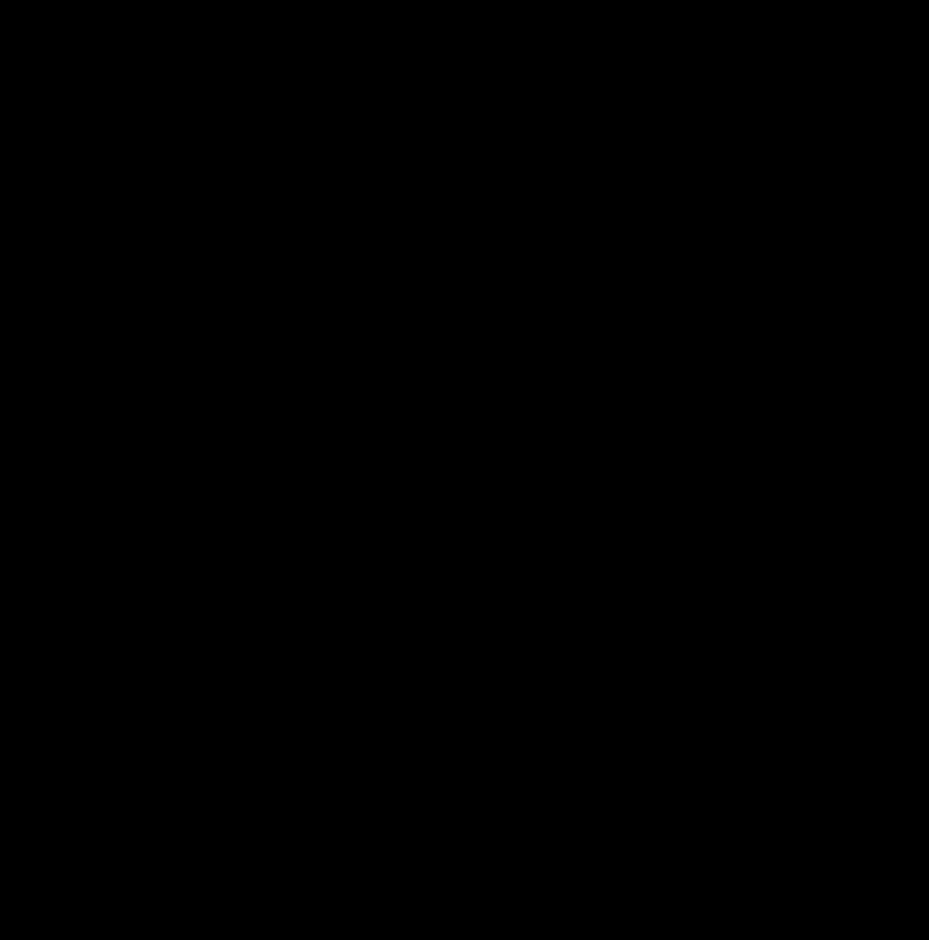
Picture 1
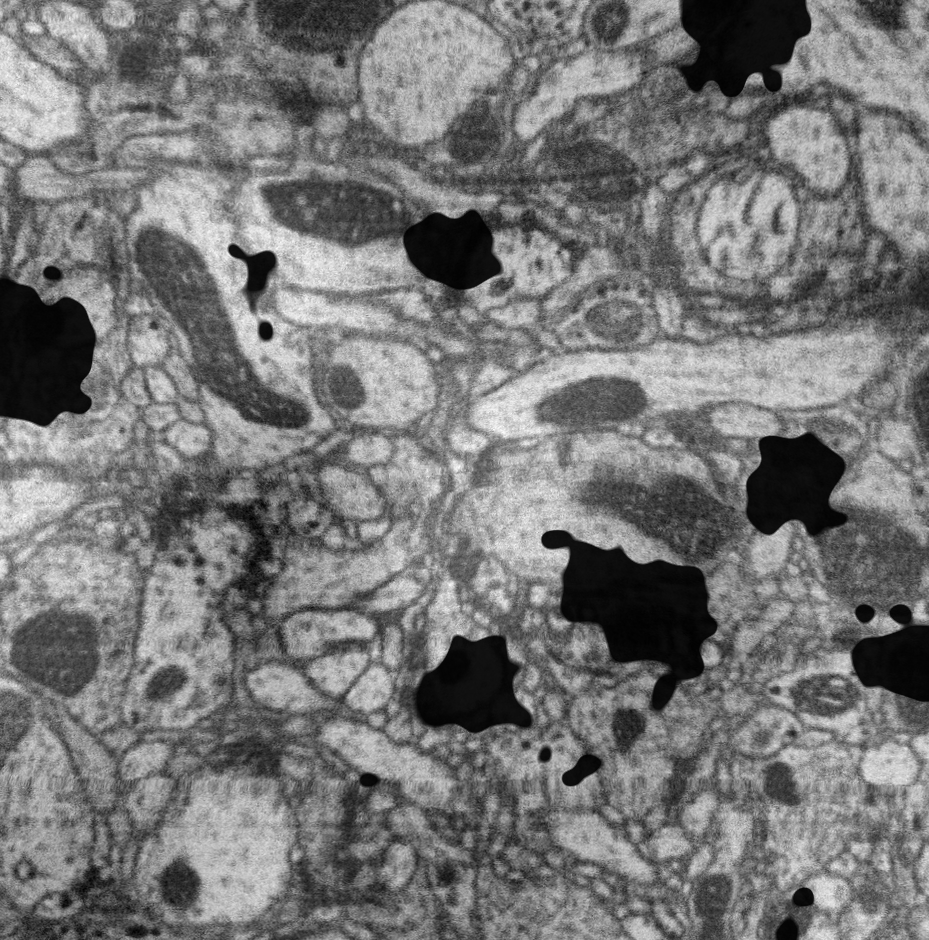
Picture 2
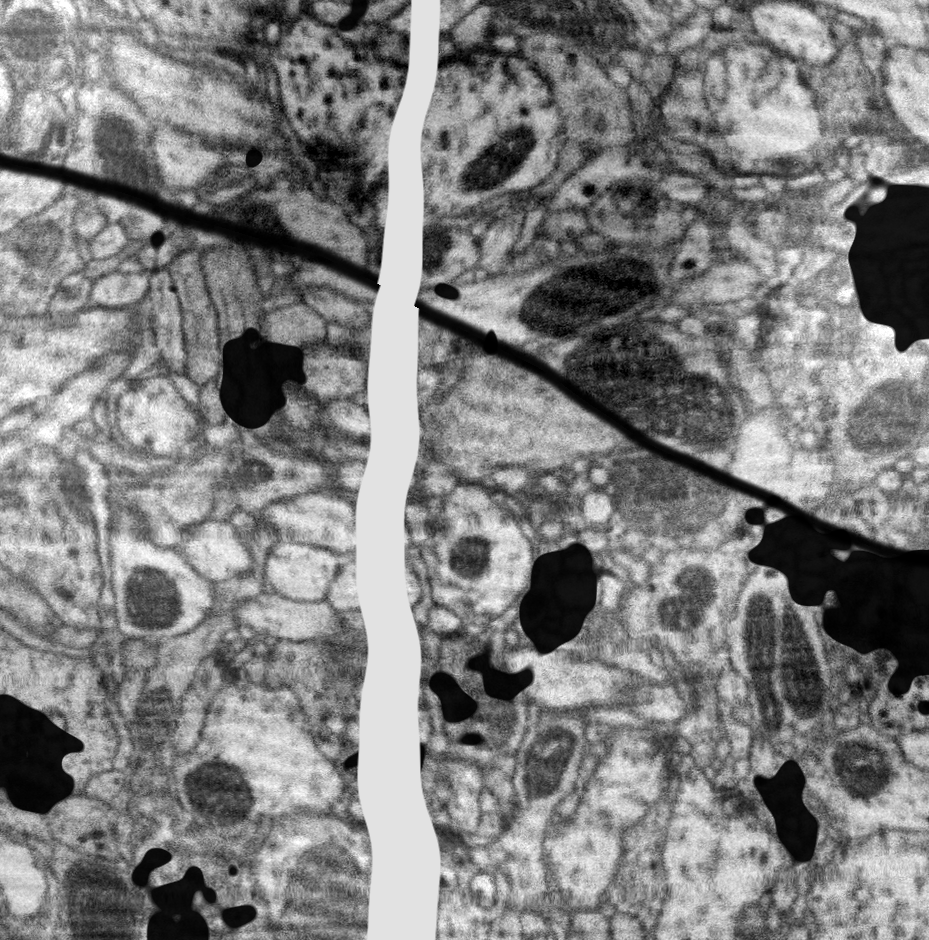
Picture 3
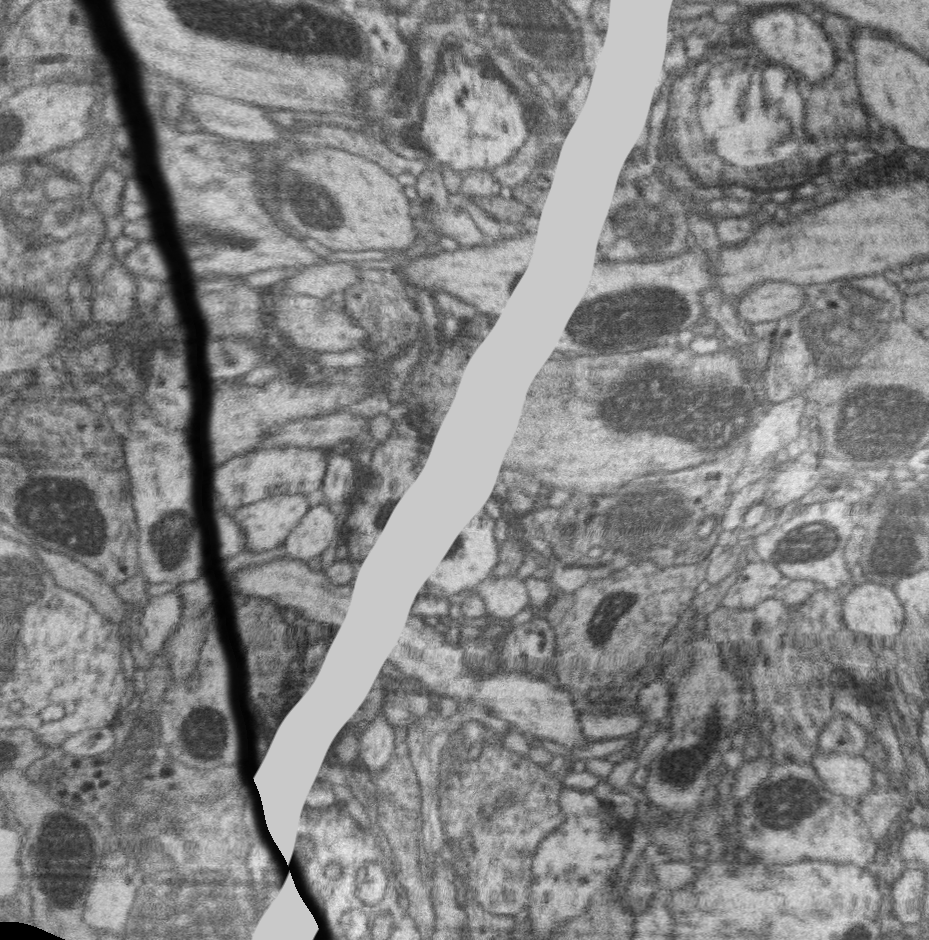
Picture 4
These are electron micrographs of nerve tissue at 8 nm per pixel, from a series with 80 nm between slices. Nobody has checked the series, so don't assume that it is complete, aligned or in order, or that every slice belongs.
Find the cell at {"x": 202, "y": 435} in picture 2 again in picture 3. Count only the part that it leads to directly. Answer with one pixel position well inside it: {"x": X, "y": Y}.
{"x": 113, "y": 290}

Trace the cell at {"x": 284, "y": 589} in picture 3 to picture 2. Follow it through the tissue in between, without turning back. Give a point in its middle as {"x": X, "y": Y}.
{"x": 336, "y": 671}

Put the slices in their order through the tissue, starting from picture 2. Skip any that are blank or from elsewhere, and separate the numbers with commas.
2, 4, 3

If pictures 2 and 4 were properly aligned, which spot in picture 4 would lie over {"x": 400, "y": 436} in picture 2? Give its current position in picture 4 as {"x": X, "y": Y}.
{"x": 383, "y": 269}

